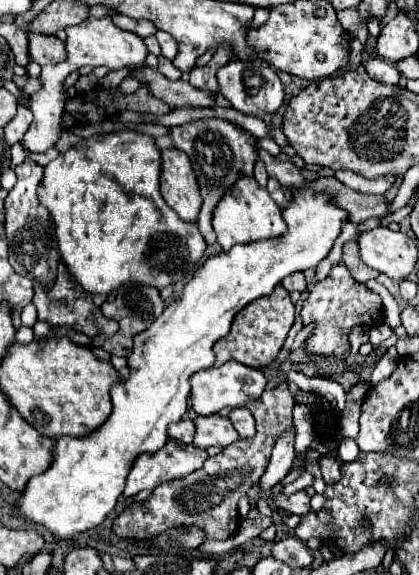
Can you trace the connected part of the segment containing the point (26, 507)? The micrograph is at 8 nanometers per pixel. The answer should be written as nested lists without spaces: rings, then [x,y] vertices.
[[[293,188],[289,204],[283,208],[283,220],[287,222],[287,232],[279,238],[233,246],[229,252],[219,252],[215,256],[209,256],[197,268],[193,278],[185,284],[181,296],[177,296],[173,302],[165,306],[163,314],[151,324],[149,330],[133,338],[133,352],[127,356],[129,376],[125,382],[115,384],[111,388],[111,402],[113,402],[111,416],[107,418],[105,424],[101,424],[101,428],[93,430],[89,436],[57,438],[55,460],[51,468],[39,476],[33,476],[25,492],[17,500],[17,510],[23,516],[33,520],[35,524],[45,526],[47,530],[53,532],[53,536],[61,540],[103,524],[103,520],[115,508],[119,496],[123,494],[125,478],[135,458],[139,454],[155,454],[165,446],[167,426],[171,422],[179,422],[187,410],[191,374],[213,366],[215,362],[213,344],[225,334],[229,334],[235,314],[243,310],[249,302],[261,296],[269,296],[285,276],[299,270],[305,272],[309,268],[317,268],[317,264],[323,258],[327,258],[327,254],[331,252],[333,242],[341,234],[341,228],[349,220],[349,216],[343,208],[335,206],[329,194],[313,192],[309,188]]]

